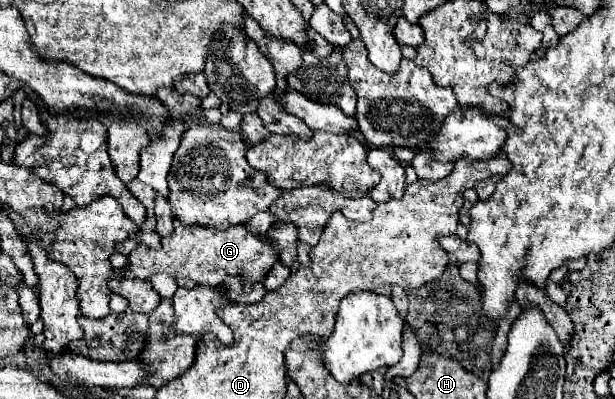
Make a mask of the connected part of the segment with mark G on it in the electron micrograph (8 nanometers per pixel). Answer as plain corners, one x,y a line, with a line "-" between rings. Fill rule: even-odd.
174,221
174,233
162,237
160,249
150,249
148,245
138,245
128,255
128,269
136,279
150,279
156,273
166,273
170,277
186,277
196,285
220,287
228,275
240,277
242,283
258,283
264,279
264,273
276,263
276,251
264,237
252,235
244,225
236,225
226,231
206,229
206,227
190,227

